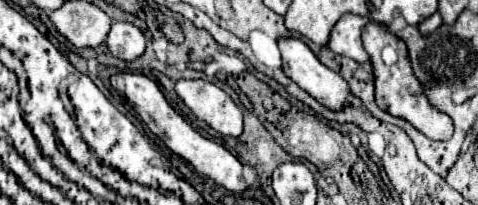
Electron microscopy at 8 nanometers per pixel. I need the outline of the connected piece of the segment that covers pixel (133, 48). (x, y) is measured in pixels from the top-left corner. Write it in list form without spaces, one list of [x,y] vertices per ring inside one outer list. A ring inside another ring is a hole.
[[[113,23],[105,43],[109,51],[123,61],[139,59],[147,47],[147,39],[143,31],[131,23]]]

